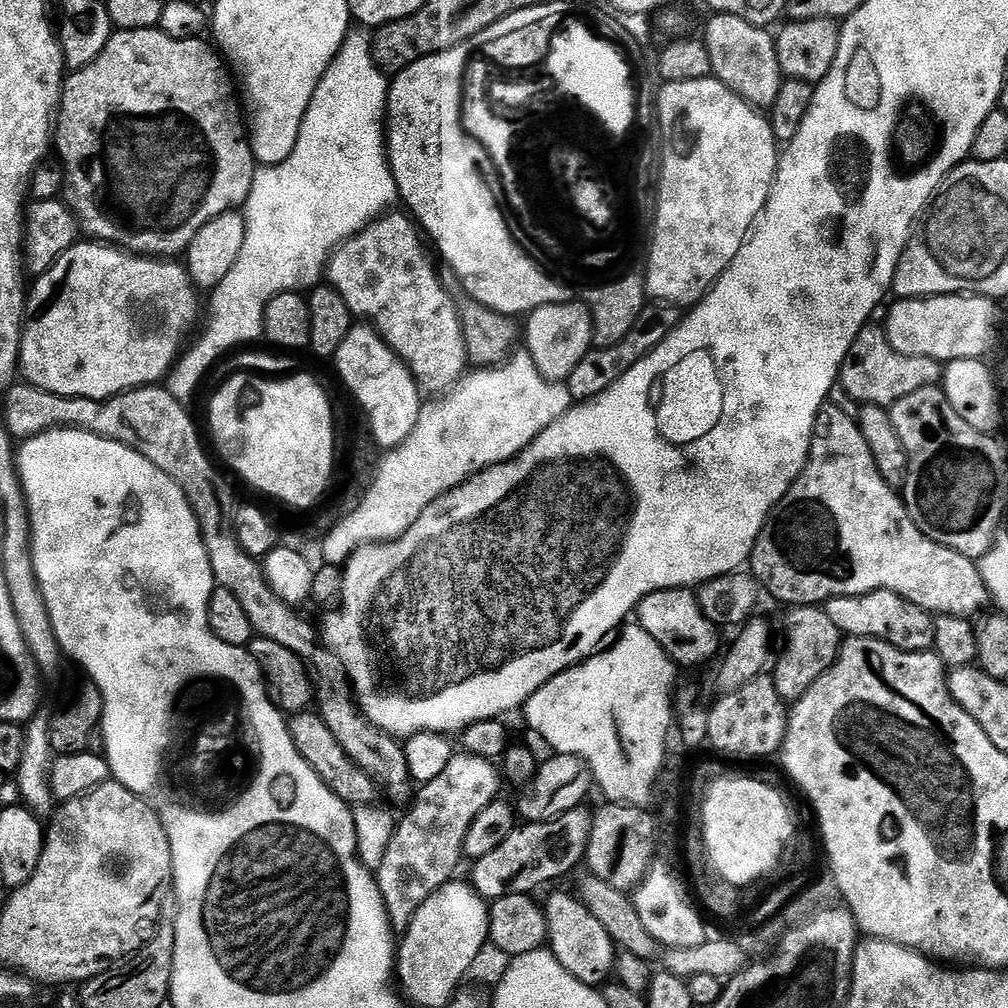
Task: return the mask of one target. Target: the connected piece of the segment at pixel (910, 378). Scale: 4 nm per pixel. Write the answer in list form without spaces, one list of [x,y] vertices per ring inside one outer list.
[[[880,326],[863,328],[854,338],[854,346],[844,359],[838,377],[839,387],[844,387],[844,392],[854,399],[865,404],[883,404],[891,406],[897,404],[906,394],[914,394],[914,390],[935,388],[942,380],[941,361],[925,356],[911,356],[898,354],[894,346],[890,346],[888,334]]]

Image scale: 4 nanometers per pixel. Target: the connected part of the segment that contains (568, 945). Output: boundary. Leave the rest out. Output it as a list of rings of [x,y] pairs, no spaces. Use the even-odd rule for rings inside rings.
[[[556,892],[548,901],[543,901],[542,907],[548,923],[548,944],[558,962],[562,962],[562,966],[566,966],[566,970],[570,970],[570,974],[582,983],[603,985],[613,975],[618,949],[610,934],[606,934],[602,922],[598,922],[598,918],[594,918],[594,914],[590,914],[590,910],[586,910],[573,893],[571,896],[568,892]]]

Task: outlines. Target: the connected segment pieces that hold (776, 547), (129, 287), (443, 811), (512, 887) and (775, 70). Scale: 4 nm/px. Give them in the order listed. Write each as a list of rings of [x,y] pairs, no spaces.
[[[832,402],[825,403],[816,416],[808,464],[768,516],[756,539],[750,572],[767,595],[769,592],[787,606],[820,606],[836,596],[861,596],[878,590],[890,590],[914,602],[914,606],[942,616],[972,618],[990,604],[977,561],[934,542],[918,530],[901,493],[882,478],[859,423]]]
[[[77,242],[40,276],[26,296],[27,323],[20,339],[20,372],[27,383],[59,396],[108,400],[119,392],[156,386],[181,355],[180,343],[196,320],[197,289],[180,262],[129,254],[103,242]]]
[[[464,750],[453,754],[448,765],[415,793],[408,813],[399,817],[386,859],[374,874],[393,929],[407,929],[414,914],[442,885],[449,883],[465,855],[464,843],[474,818],[501,795],[502,772],[491,759]]]
[[[581,806],[546,822],[521,823],[490,854],[478,858],[471,865],[472,877],[470,883],[476,893],[486,902],[491,902],[509,896],[522,894],[523,896],[535,893],[535,888],[548,884],[551,880],[560,880],[567,872],[585,863],[588,854],[588,843],[592,833],[591,811]]]
[[[716,14],[711,18],[713,20],[702,33],[702,39],[710,54],[712,76],[753,108],[766,110],[766,96],[762,94],[762,88],[780,88],[782,79],[773,33],[767,27],[751,24],[737,16]]]

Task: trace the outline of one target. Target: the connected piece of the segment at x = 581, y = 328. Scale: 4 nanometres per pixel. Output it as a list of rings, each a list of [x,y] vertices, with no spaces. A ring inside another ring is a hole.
[[[568,302],[563,304],[547,304],[536,308],[527,317],[528,344],[526,351],[534,358],[534,366],[538,366],[541,376],[553,382],[567,381],[570,370],[582,362],[582,358],[593,347],[592,313],[589,305]]]

